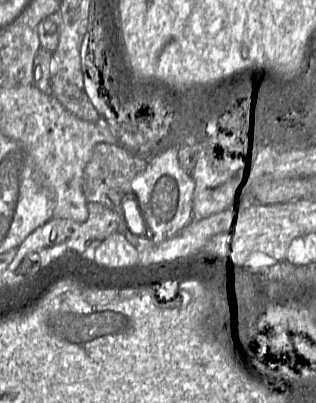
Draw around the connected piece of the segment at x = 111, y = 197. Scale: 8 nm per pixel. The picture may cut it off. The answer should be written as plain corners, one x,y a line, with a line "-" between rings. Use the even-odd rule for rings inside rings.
101,142
93,148
82,177
82,189
87,202
100,202
115,210
120,225
120,203
131,193
131,182
147,165
147,158
133,156
115,143

